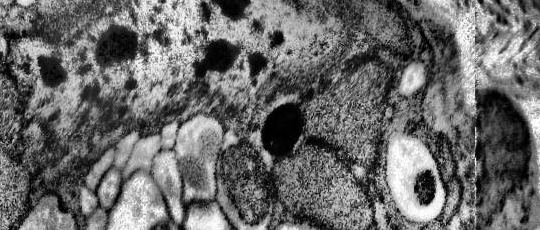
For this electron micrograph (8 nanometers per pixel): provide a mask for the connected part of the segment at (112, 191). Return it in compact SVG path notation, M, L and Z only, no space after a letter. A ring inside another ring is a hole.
M111 167L105 173L105 177L101 179L101 183L97 187L97 197L99 197L99 205L105 207L107 211L115 205L115 201L119 197L119 191L121 191L121 183L123 183L121 171L115 169L115 167Z

